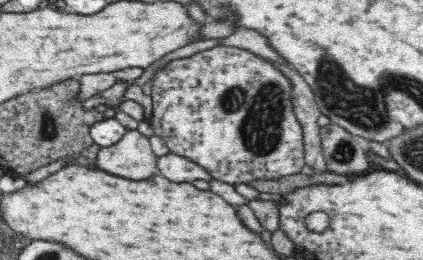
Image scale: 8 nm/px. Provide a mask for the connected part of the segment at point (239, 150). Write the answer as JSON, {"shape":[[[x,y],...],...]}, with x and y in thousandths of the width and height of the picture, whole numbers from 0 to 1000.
{"shape":[[[513,173],[461,204],[449,219],[402,235],[369,273],[357,312],[359,438],[352,469],[364,500],[364,515],[390,538],[404,585],[468,627],[473,642],[480,642],[480,650],[499,669],[499,685],[553,715],[567,704],[586,708],[603,688],[660,692],[660,685],[676,673],[707,665],[716,650],[723,627],[716,500],[712,500],[712,477],[707,477],[697,438],[693,438],[693,408],[688,408],[688,315],[636,231],[612,219],[582,188]]]}

